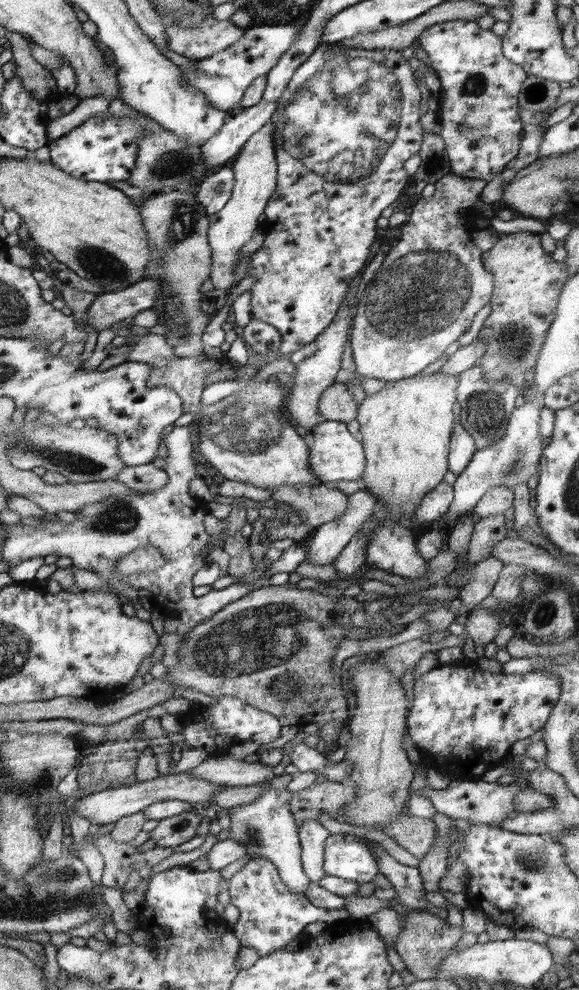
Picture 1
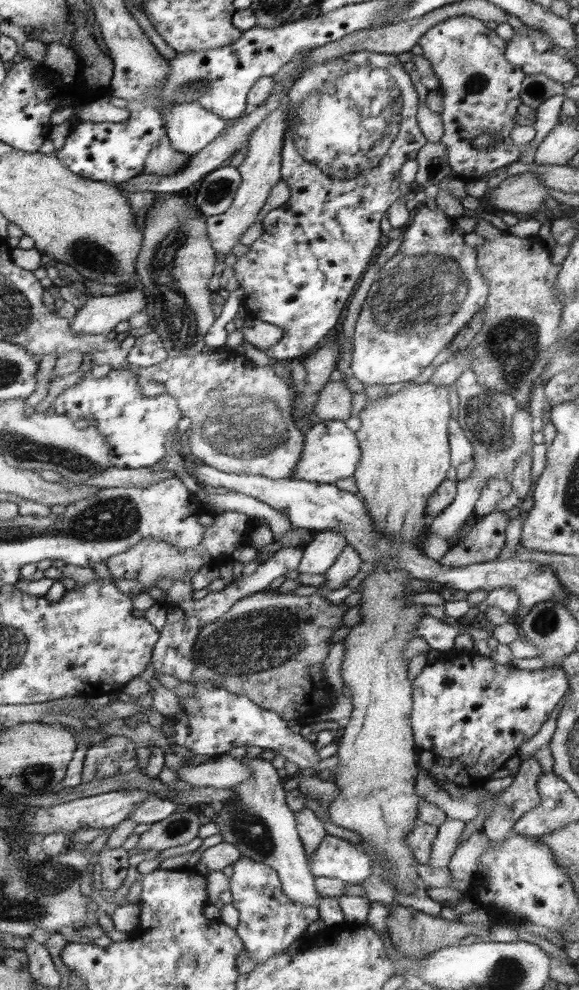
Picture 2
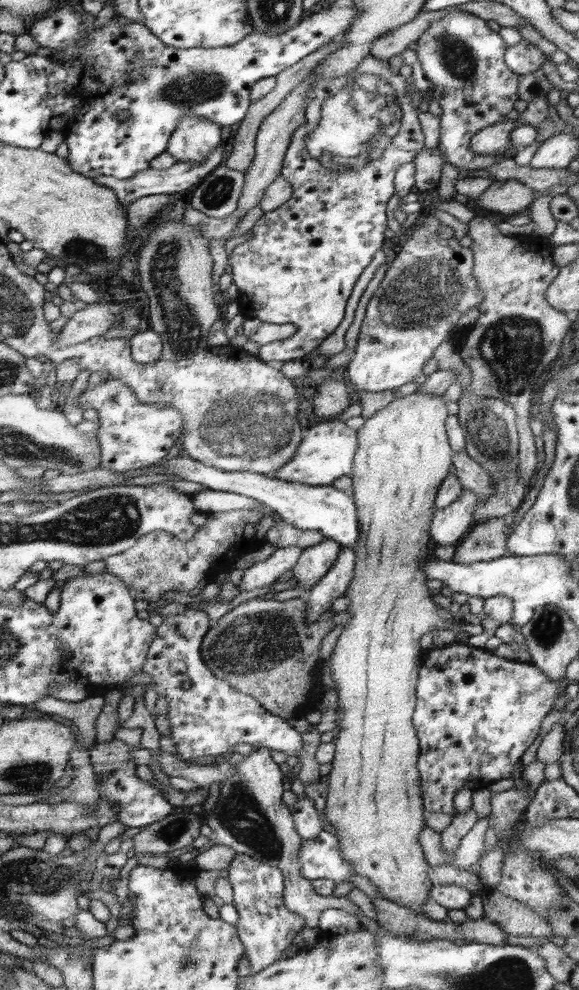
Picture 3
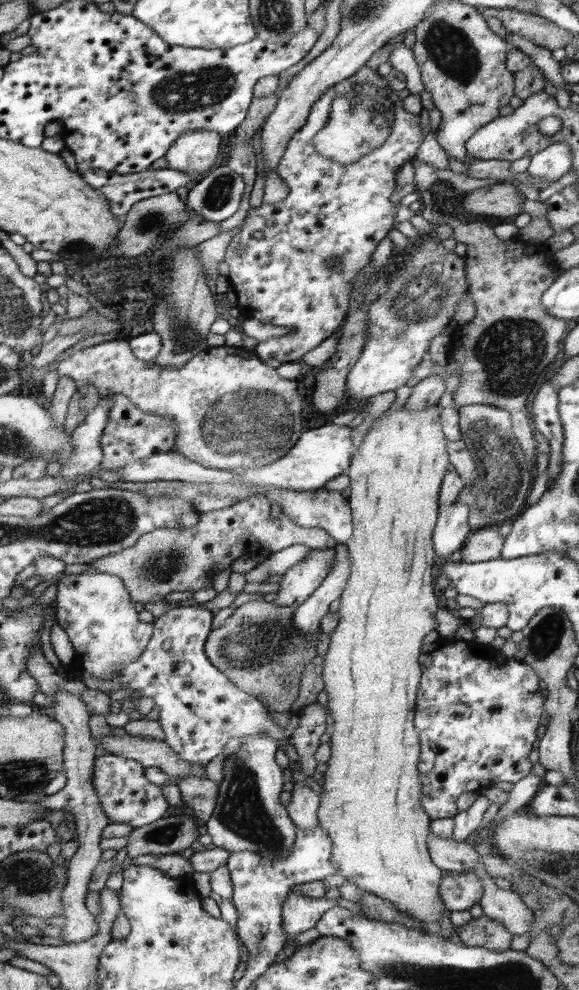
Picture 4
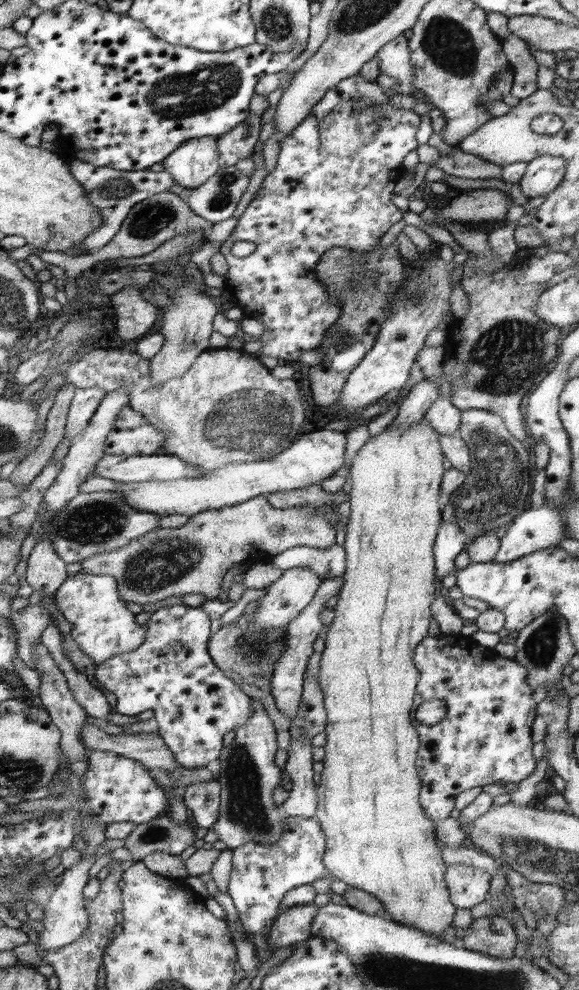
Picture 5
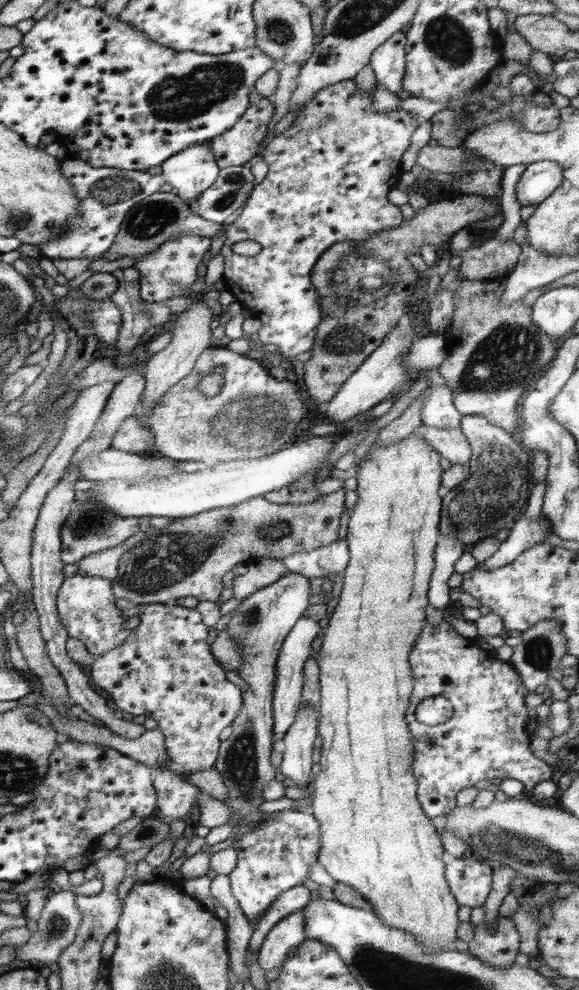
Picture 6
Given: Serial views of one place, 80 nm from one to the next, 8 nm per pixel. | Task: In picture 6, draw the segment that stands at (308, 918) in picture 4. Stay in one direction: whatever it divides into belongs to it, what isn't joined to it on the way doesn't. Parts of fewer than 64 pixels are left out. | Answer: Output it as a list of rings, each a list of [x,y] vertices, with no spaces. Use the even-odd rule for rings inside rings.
[[[303,911],[282,918],[263,939],[259,950],[259,965],[265,972],[282,965],[297,946],[306,939]]]

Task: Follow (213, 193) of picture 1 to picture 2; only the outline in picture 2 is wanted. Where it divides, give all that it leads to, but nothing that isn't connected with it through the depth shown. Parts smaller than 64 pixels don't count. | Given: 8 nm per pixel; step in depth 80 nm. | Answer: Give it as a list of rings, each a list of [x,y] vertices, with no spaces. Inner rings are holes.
[[[229,165],[210,172],[201,181],[194,206],[205,217],[226,213],[243,182],[237,168]]]

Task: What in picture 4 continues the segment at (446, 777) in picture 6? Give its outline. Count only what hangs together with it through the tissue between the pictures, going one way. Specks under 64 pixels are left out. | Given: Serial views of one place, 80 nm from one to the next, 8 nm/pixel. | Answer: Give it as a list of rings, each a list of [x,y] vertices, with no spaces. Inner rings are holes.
[[[439,636],[436,642],[432,644],[422,644],[420,646],[420,655],[418,656],[418,662],[421,667],[421,682],[417,691],[417,700],[415,703],[415,715],[413,718],[413,725],[419,732],[420,739],[420,755],[417,765],[417,770],[420,772],[420,778],[422,783],[421,788],[421,803],[423,809],[428,813],[431,819],[441,818],[453,818],[459,811],[456,809],[455,802],[460,794],[464,792],[475,791],[479,792],[482,789],[490,788],[498,782],[518,782],[525,776],[528,776],[532,772],[534,765],[529,760],[536,742],[536,730],[540,726],[540,718],[544,711],[544,701],[546,696],[542,696],[540,692],[540,678],[536,676],[534,670],[530,666],[526,666],[524,662],[518,661],[514,658],[507,658],[498,649],[494,649],[492,646],[484,646],[484,644],[476,643],[474,640],[470,642],[458,641],[458,638],[442,637]]]

